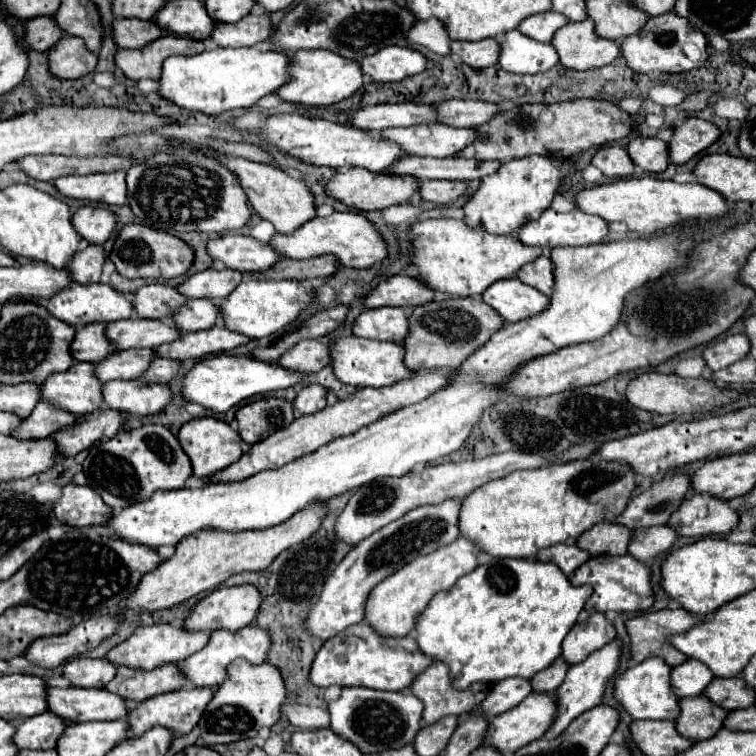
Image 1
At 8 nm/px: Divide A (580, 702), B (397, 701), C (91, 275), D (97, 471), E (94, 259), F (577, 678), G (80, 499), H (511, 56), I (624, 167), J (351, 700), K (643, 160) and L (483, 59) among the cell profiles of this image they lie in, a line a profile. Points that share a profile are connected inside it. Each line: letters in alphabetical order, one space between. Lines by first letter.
A F
B J
C E
D
G
H
I
K
L

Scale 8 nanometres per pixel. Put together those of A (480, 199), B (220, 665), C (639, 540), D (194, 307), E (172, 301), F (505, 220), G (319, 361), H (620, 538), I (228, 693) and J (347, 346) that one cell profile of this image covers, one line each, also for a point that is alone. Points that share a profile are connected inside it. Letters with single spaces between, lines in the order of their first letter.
A F
B
C
D
E
G
H
I
J

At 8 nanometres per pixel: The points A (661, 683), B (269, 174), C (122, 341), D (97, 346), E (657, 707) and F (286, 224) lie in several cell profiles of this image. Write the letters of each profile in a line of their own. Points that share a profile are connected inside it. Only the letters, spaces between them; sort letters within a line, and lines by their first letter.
A E
B F
C
D

